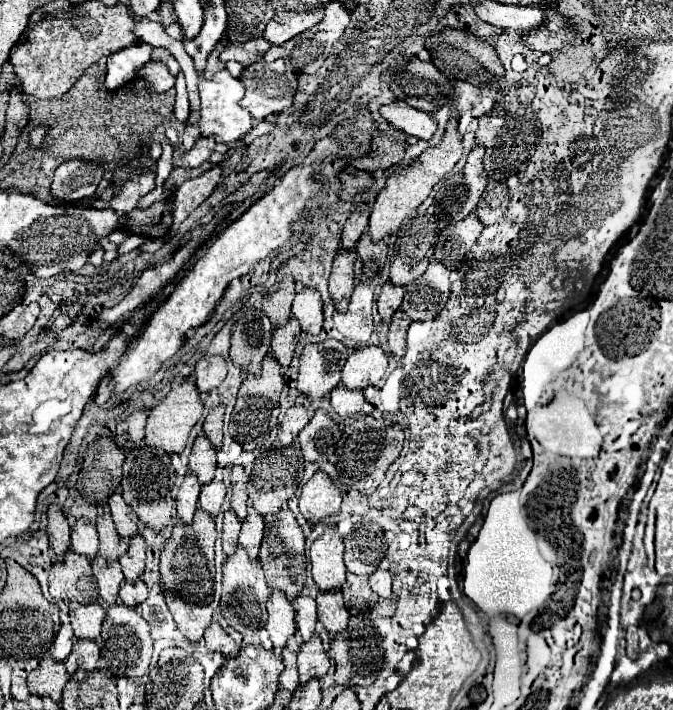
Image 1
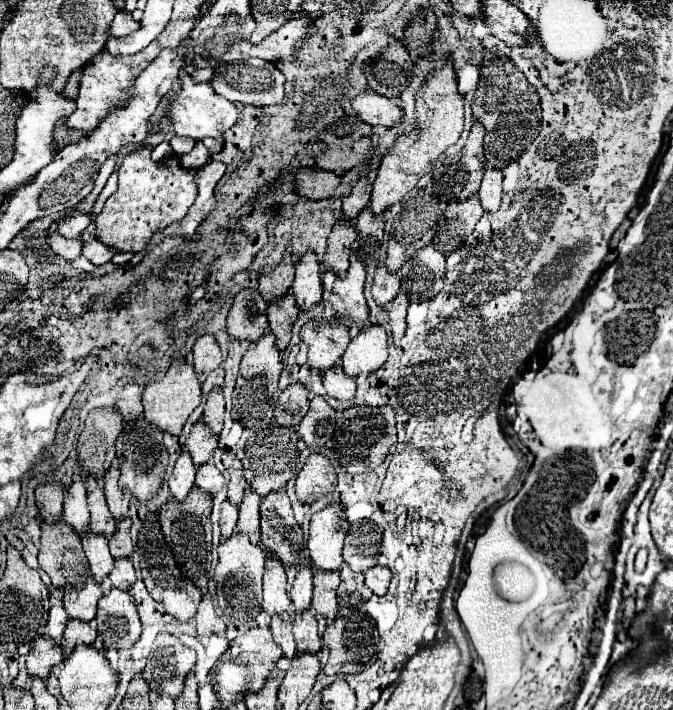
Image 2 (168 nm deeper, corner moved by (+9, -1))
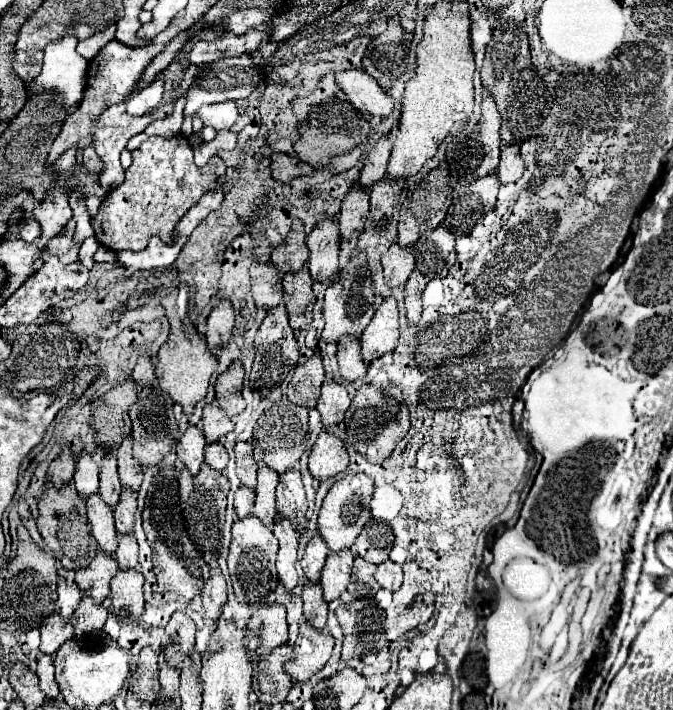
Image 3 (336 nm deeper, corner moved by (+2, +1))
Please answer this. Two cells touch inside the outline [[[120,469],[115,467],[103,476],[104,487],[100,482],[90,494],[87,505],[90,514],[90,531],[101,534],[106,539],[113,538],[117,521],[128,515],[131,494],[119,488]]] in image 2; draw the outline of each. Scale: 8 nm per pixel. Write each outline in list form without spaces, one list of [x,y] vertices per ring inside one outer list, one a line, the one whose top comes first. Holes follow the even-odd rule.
[[[115,467],[108,470],[104,481],[104,495],[106,504],[114,517],[114,521],[122,521],[128,515],[129,502],[131,501],[131,494],[128,490],[121,490],[119,488],[120,469]]]
[[[100,482],[90,494],[87,493],[87,505],[90,514],[90,531],[101,534],[106,539],[113,538],[117,527],[117,521],[106,504],[104,490]]]

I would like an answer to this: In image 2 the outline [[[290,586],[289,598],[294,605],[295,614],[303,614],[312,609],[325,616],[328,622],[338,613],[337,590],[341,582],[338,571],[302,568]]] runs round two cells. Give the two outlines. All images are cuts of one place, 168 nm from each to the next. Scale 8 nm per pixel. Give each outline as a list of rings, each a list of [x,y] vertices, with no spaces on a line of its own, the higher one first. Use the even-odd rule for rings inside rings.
[[[311,567],[302,568],[294,578],[294,583],[290,586],[289,598],[294,605],[295,614],[303,614],[311,609],[313,596],[313,569]]]
[[[313,569],[313,596],[311,609],[322,616],[328,622],[334,619],[338,613],[337,590],[341,582],[338,571],[324,571]]]

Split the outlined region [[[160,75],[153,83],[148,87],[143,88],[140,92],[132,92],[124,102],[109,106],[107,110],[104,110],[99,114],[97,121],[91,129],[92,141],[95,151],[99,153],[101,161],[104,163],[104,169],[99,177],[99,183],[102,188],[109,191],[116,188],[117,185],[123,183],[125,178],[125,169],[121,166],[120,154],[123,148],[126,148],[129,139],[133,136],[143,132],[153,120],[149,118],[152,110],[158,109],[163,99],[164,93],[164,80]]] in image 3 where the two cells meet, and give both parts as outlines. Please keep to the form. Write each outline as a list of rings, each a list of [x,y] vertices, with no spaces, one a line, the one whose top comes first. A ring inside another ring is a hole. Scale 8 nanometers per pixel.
[[[160,75],[148,87],[143,88],[140,92],[132,92],[125,101],[127,113],[133,116],[144,116],[158,109],[163,99],[164,80]]]
[[[125,101],[114,104],[114,106],[109,106],[107,110],[99,114],[97,121],[95,121],[91,129],[91,144],[95,147],[95,151],[99,153],[100,159],[105,166],[99,177],[99,183],[102,185],[102,188],[109,191],[125,181],[125,169],[121,166],[120,154],[123,148],[126,148],[129,139],[143,132],[151,122],[153,122],[153,120],[149,118],[149,114],[145,114],[144,116],[128,114]]]

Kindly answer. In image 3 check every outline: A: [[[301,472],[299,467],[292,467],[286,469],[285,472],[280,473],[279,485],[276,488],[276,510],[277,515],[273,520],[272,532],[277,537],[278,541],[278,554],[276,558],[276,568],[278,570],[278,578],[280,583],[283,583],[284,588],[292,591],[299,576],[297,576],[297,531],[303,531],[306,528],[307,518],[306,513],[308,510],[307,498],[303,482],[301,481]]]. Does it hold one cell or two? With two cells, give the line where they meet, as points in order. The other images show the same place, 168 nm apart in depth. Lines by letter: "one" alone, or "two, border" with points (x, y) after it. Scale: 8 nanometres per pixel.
A: two, border (277, 513), (287, 516), (298, 530)

